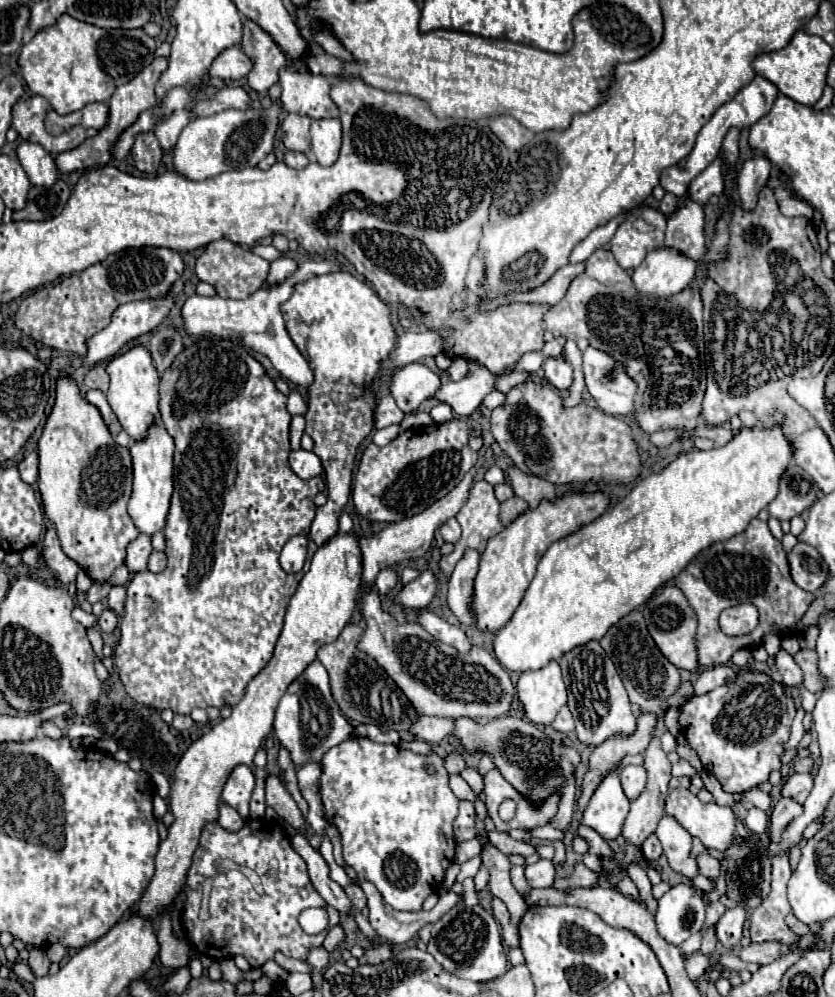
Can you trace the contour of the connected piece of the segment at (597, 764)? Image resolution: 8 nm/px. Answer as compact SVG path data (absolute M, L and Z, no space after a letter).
M635 711L635 719L637 719L637 729L633 733L607 737L601 745L597 745L593 749L591 759L589 759L589 771L585 773L585 777L581 781L581 795L577 799L579 811L585 809L595 787L599 785L601 777L605 773L613 771L621 757L637 755L637 753L643 753L647 749L647 745L651 741L653 725L657 725L657 717L653 717L653 713Z

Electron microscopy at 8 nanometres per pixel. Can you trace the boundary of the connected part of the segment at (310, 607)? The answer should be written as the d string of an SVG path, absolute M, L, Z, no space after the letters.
M337 533L329 539L311 559L311 569L301 579L295 595L289 601L285 627L275 645L271 661L255 675L247 687L243 699L233 707L233 713L217 723L209 733L199 737L181 757L175 769L175 781L169 793L169 807L175 817L169 827L169 835L159 843L155 857L155 875L139 901L139 913L145 917L157 917L183 889L185 875L191 865L191 857L199 843L199 833L205 823L217 821L217 805L221 801L221 789L229 773L237 765L247 765L255 769L255 753L259 751L263 739L273 731L273 713L277 711L277 701L285 695L289 681L301 675L301 669L315 661L315 653L321 645L337 639L341 629L347 625L361 583L361 549L359 539L353 533Z

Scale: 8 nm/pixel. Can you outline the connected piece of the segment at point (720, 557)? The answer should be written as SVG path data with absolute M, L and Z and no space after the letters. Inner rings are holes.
M753 519L743 533L703 549L675 577L675 585L685 593L691 607L697 611L697 649L699 663L705 667L715 667L729 661L731 655L741 647L761 645L763 635L771 631L773 623L781 627L781 633L791 631L813 601L813 593L807 593L793 583L781 541L777 541L767 523L759 519ZM739 603L753 603L759 609L759 625L751 633L729 637L719 629L719 613Z

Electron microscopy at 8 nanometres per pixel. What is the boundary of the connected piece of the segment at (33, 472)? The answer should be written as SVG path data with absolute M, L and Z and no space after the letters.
M29 453L23 461L19 461L17 465L19 473L21 473L21 479L29 485L33 485L37 481L37 453Z

